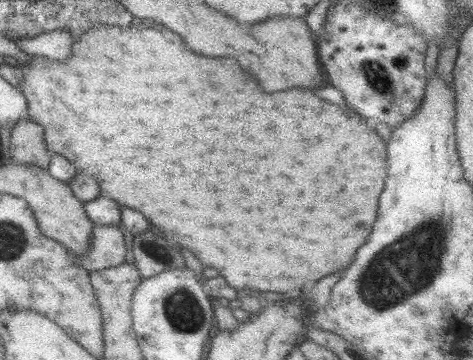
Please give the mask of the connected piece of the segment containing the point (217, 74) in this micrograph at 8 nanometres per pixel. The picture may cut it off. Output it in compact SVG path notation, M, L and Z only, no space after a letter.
M156 23L156 27L116 27L114 25L97 25L93 27L90 31L83 33L75 42L72 44L72 55L67 61L54 61L53 59L48 59L47 57L40 57L38 55L29 55L32 60L28 64L18 64L23 69L24 72L24 84L22 85L22 91L24 98L28 102L28 114L29 120L38 125L44 127L44 141L46 141L46 147L50 153L58 153L62 155L64 159L68 159L78 170L85 171L90 175L93 175L101 187L103 195L112 198L114 201L118 202L119 205L125 205L140 211L146 215L146 219L150 219L154 225L158 225L160 229L168 231L168 233L174 233L176 237L180 237L180 245L184 245L186 249L190 249L198 259L208 259L208 261L202 261L204 266L216 267L216 269L222 269L220 275L224 275L230 287L237 290L254 290L258 291L272 291L276 293L287 293L291 294L290 289L300 289L306 285L306 281L318 281L326 275L332 275L344 267L348 267L354 257L356 257L356 251L358 247L362 247L370 233L372 233L372 225L378 217L378 197L384 189L384 183L386 183L386 145L384 141L380 139L380 135L366 125L366 119L362 119L358 113L352 113L348 111L346 107L340 107L340 105L334 105L334 103L328 103L320 97L316 97L310 89L302 89L302 87L294 87L294 89L288 89L288 91L276 91L276 93L266 93L262 91L262 85L256 77L252 77L246 69L242 69L234 59L230 57L204 57L204 55L196 55L194 51L190 51L184 43L182 37L178 37L174 31L170 31L167 27L164 27L160 23Z

